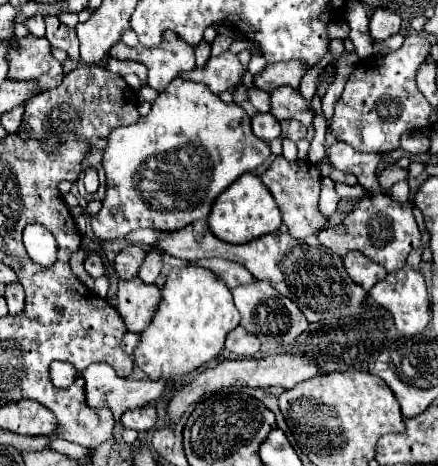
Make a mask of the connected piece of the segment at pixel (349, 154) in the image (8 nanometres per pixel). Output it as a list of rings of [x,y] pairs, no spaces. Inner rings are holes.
[[[342,142],[328,144],[326,154],[328,154],[330,164],[336,170],[352,172],[368,192],[380,192],[382,190],[378,184],[378,176],[376,176],[376,168],[380,162],[378,154],[354,152],[348,144],[342,144]]]

